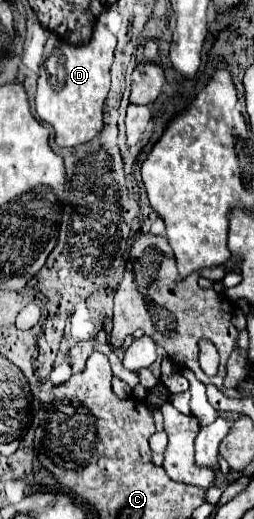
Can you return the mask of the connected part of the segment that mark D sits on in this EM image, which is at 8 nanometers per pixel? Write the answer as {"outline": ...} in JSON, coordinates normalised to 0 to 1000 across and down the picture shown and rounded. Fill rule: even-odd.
{"outline":[[[382,48],[343,87],[272,87],[217,64],[193,67],[154,133],[138,214],[217,249],[217,276],[232,283],[295,283],[358,272],[406,245],[406,195],[429,179],[429,133],[445,121],[461,71]]]}

